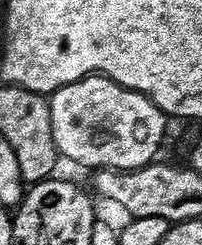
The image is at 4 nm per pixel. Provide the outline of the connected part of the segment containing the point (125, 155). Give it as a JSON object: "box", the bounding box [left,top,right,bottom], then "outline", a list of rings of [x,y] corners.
{"box":[50,74,166,170],"outline":[[[93,74],[63,85],[50,95],[51,136],[55,136],[58,155],[70,158],[81,166],[103,170],[133,170],[143,168],[158,157],[157,149],[165,138],[166,114],[145,94],[121,86],[101,74]]]}

